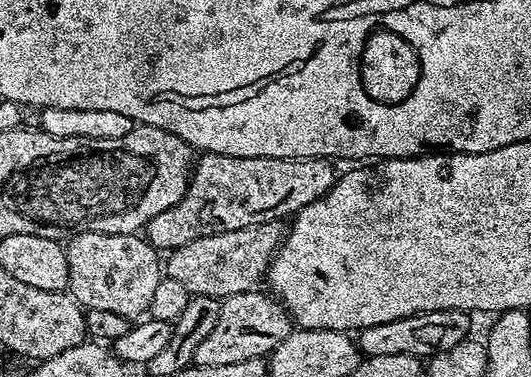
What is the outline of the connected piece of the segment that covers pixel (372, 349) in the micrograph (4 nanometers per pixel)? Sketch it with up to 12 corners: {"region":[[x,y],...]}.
{"region":[[437,309],[357,334],[372,355],[429,359],[467,340],[471,314]]}

